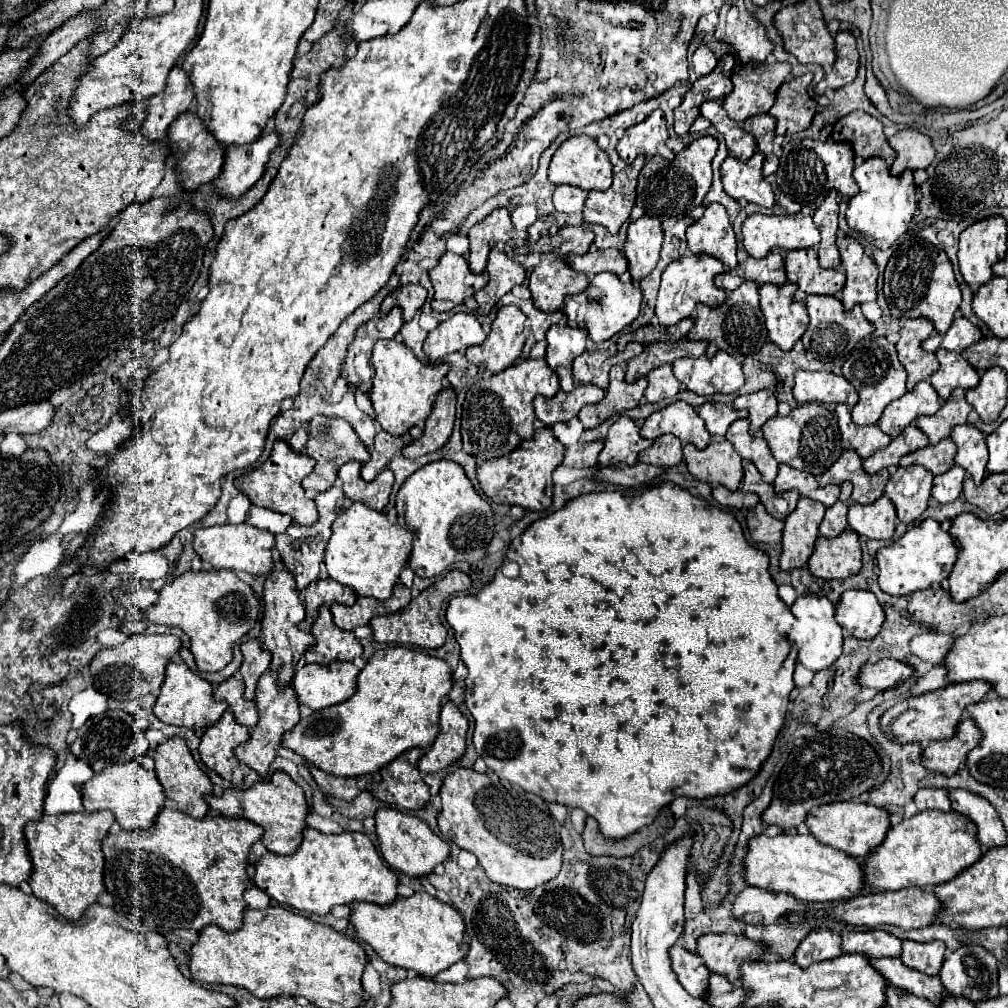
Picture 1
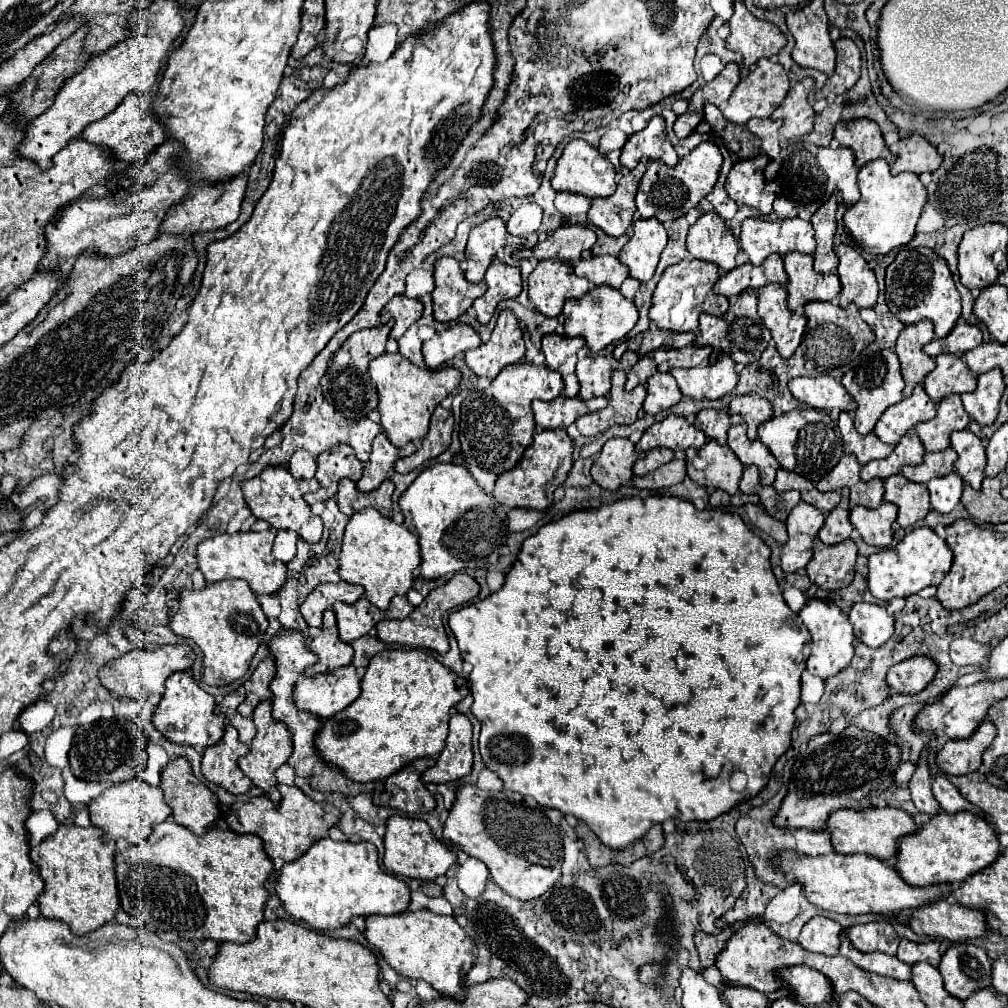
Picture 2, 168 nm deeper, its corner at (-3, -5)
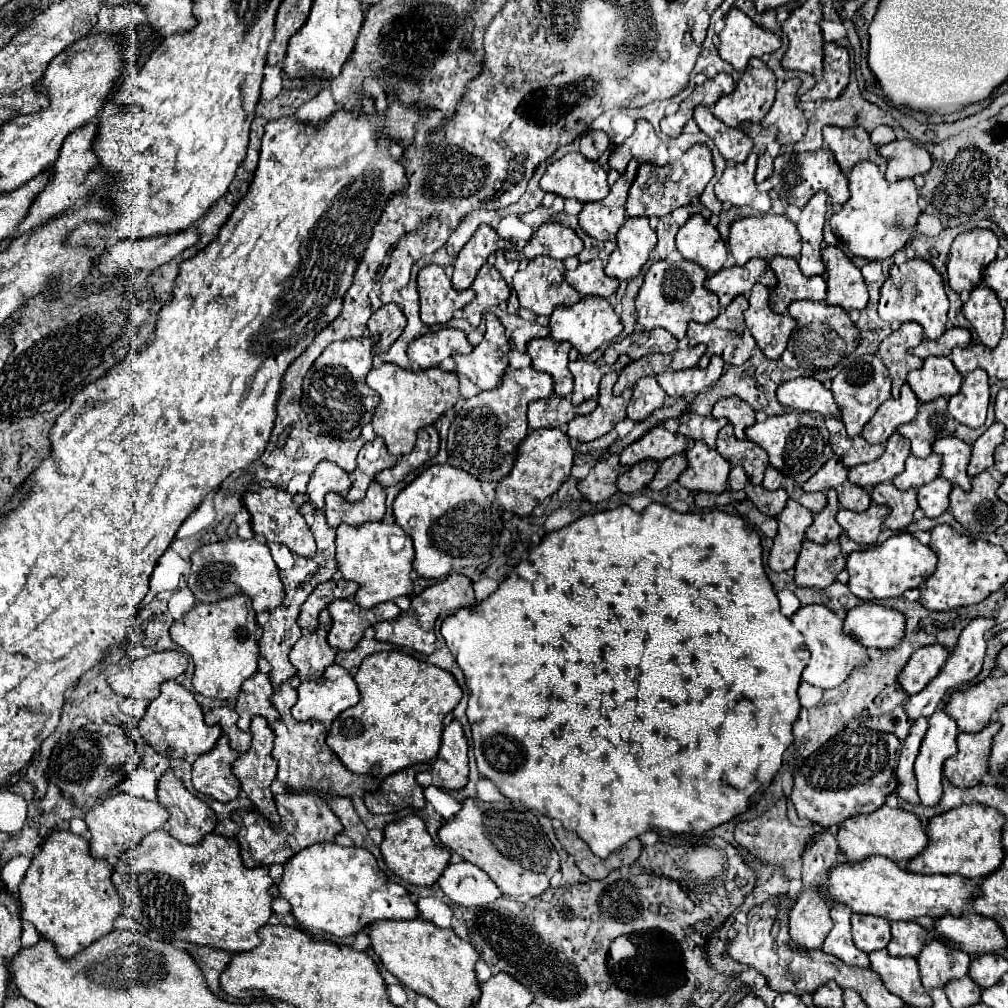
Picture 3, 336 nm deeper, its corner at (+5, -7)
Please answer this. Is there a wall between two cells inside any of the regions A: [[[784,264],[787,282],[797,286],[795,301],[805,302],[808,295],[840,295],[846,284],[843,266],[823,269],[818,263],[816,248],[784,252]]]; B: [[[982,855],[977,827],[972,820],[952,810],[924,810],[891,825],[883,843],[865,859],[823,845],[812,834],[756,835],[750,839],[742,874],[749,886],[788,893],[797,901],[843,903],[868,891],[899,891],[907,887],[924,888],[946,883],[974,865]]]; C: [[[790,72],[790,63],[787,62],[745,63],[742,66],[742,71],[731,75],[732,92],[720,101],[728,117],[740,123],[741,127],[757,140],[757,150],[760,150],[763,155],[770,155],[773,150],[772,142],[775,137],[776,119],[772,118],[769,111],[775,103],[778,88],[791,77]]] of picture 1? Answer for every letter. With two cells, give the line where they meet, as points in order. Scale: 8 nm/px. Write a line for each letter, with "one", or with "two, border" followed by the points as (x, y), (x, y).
A: one
B: two, border (864, 859), (862, 865), (865, 885), (869, 890)
C: two, border (768, 114), (754, 114), (748, 117), (742, 124)

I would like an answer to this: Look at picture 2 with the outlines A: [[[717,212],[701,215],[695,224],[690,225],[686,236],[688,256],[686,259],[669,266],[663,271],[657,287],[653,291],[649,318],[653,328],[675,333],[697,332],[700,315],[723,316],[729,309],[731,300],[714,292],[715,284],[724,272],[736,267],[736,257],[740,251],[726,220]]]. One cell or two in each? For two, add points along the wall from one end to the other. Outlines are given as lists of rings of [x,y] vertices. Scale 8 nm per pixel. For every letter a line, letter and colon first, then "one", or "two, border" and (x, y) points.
A: two, border (688, 257), (711, 261), (721, 273)

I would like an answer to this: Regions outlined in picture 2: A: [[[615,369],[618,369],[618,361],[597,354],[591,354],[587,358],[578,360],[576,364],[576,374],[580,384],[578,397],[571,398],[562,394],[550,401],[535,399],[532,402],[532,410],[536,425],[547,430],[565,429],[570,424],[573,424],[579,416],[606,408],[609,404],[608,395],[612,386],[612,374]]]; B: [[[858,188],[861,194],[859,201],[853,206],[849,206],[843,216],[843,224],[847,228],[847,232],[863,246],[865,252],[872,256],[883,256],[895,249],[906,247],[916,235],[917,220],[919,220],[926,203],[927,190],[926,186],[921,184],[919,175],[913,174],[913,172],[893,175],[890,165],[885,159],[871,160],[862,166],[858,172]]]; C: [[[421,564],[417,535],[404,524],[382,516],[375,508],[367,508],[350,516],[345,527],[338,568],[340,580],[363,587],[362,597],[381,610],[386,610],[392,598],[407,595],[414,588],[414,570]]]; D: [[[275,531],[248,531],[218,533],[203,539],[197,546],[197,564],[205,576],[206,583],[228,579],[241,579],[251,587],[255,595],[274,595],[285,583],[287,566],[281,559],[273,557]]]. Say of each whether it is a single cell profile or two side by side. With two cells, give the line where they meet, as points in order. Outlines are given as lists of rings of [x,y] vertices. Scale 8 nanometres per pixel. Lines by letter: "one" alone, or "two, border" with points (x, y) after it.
A: two, border (578, 397), (580, 396), (584, 399), (600, 395), (607, 397)
B: one
C: one
D: one

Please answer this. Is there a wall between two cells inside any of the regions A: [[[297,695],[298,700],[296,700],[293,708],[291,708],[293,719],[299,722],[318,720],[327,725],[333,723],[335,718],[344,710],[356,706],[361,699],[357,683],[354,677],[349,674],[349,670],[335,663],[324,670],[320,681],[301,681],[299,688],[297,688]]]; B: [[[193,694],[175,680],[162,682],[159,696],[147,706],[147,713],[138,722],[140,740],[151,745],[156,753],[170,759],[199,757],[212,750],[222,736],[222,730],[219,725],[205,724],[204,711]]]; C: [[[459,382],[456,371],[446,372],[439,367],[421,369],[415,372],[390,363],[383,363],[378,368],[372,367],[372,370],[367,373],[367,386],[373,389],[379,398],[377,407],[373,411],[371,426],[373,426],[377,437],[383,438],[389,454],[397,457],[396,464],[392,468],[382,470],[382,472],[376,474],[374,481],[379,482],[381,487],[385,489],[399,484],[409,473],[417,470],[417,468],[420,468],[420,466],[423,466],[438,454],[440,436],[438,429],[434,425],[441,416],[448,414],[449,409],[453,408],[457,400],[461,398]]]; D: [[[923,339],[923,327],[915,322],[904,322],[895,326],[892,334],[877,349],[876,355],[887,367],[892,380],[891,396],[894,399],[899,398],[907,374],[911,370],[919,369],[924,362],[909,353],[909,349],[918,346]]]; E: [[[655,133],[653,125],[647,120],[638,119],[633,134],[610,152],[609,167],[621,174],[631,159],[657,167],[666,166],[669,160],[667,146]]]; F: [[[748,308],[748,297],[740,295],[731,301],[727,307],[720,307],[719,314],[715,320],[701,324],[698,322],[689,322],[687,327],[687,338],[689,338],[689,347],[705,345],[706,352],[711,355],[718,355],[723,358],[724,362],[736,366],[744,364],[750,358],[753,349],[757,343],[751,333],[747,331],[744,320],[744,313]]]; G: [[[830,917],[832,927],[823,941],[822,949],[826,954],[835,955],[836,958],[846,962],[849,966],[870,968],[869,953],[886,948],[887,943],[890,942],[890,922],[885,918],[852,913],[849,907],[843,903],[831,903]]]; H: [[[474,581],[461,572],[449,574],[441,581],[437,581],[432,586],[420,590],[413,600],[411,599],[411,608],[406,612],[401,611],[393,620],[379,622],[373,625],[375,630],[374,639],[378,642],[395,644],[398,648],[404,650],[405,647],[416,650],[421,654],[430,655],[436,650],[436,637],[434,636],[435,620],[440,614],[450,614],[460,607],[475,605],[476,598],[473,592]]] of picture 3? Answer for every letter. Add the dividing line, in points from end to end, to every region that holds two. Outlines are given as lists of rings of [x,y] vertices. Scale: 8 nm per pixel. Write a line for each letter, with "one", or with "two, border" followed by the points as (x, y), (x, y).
A: one
B: one
C: two, border (433, 425), (426, 425), (420, 428), (415, 435), (415, 443), (410, 451), (397, 458)
D: one
E: one
F: one
G: two, border (852, 913), (849, 918), (852, 942), (867, 955)
H: one

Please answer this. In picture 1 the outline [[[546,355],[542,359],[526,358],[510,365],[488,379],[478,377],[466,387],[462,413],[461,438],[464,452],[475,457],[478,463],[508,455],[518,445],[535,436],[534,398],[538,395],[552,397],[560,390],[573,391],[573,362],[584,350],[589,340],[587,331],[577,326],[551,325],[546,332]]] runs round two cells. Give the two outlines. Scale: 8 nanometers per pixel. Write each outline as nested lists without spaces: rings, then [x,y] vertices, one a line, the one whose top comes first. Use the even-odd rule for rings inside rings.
[[[551,325],[546,332],[545,360],[552,371],[559,377],[564,391],[573,391],[573,362],[584,350],[589,340],[587,331],[577,326]]]
[[[545,358],[519,360],[504,371],[488,379],[478,377],[466,387],[462,413],[461,438],[464,452],[475,457],[478,463],[508,455],[518,445],[535,436],[534,398],[538,395],[552,397],[560,390],[558,375],[552,371]]]

